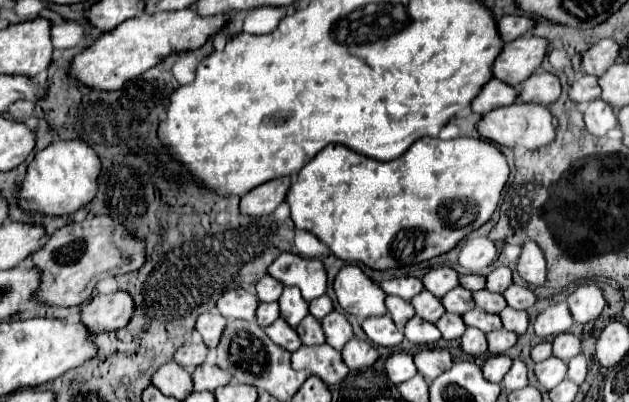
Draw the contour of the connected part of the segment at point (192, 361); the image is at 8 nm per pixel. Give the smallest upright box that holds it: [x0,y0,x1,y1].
[173,343,207,369]

